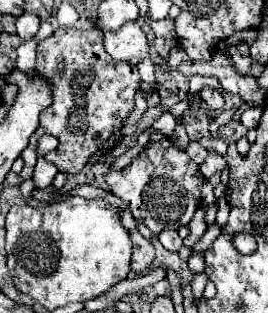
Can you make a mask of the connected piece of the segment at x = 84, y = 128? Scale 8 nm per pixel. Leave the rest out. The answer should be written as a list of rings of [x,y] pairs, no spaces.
[[[59,27],[51,37],[37,43],[37,73],[41,73],[51,83],[51,105],[41,113],[39,127],[31,135],[27,149],[21,153],[25,165],[21,179],[27,181],[33,175],[37,161],[37,139],[41,135],[55,135],[59,147],[47,153],[45,159],[51,161],[61,173],[79,173],[87,159],[99,151],[115,145],[123,119],[135,107],[133,97],[141,85],[137,67],[109,59],[103,49],[103,33],[99,29],[63,29]]]

